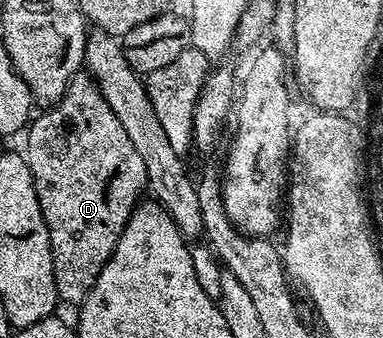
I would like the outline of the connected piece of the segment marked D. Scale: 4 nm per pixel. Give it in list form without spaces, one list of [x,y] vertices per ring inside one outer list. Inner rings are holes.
[[[75,73],[62,99],[44,109],[47,110],[40,117],[38,114],[26,130],[25,156],[33,175],[37,203],[41,203],[45,227],[49,227],[53,279],[60,302],[81,303],[89,295],[97,275],[101,275],[101,267],[105,267],[105,263],[113,255],[117,239],[121,231],[125,231],[125,223],[129,223],[131,213],[140,204],[144,196],[142,193],[148,188],[145,163],[141,155],[137,155],[129,134],[125,132],[125,127],[121,127],[117,115],[109,111],[109,103],[105,103],[90,73]]]

